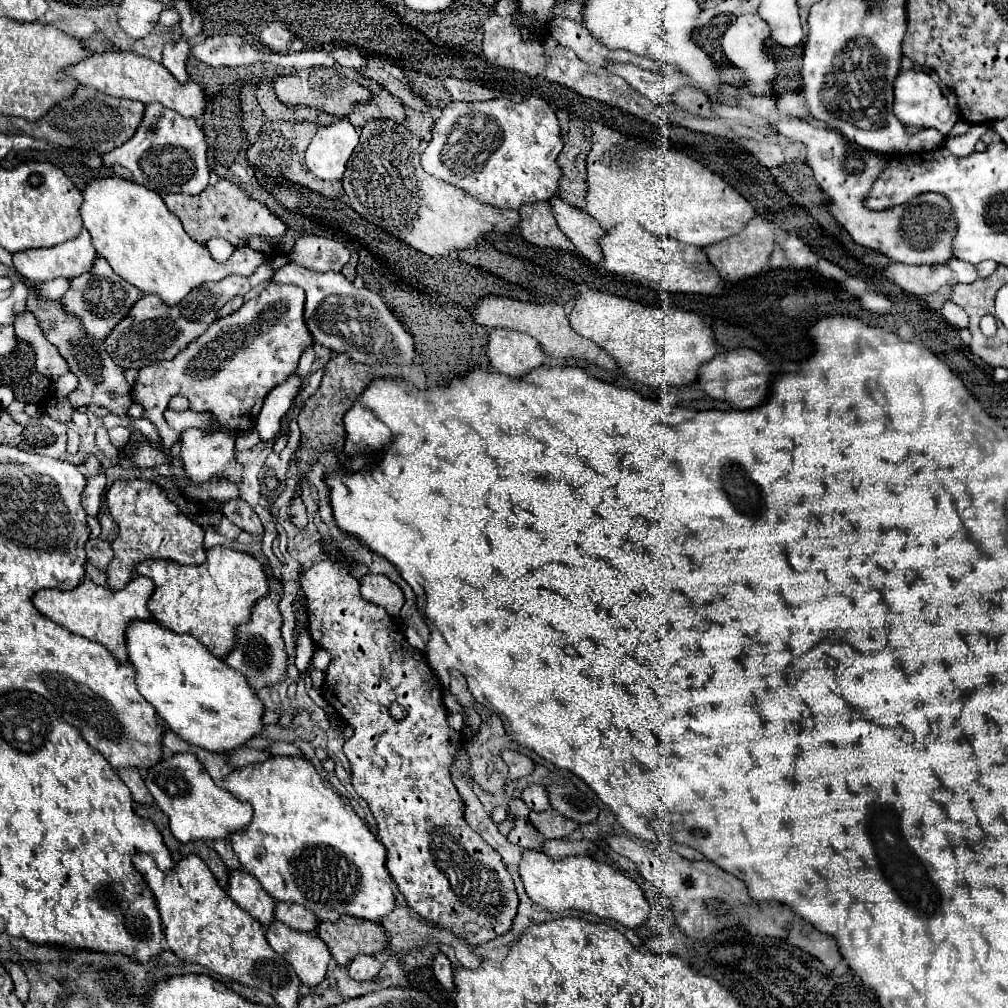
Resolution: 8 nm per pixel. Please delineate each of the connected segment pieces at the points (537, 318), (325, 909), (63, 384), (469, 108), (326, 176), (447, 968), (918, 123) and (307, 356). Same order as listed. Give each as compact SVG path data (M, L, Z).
M488 296L488 298L482 298L482 300L476 304L474 320L476 320L478 324L482 324L482 326L488 326L488 328L508 328L508 330L524 332L524 334L536 338L538 344L542 346L542 350L544 350L548 356L554 356L554 358L582 358L582 360L594 362L596 366L602 366L602 368L606 368L606 370L616 370L616 372L620 372L618 364L616 364L600 346L596 346L596 344L594 344L592 340L588 340L588 338L582 338L580 334L576 334L576 332L570 328L568 316L564 314L562 305L555 302L528 304L528 302L520 302L520 300Z
M274 756L266 762L246 766L232 772L224 782L238 798L246 800L254 808L252 824L240 832L232 834L230 844L242 862L242 866L258 878L262 888L278 902L294 902L314 910L318 920L336 922L342 914L380 922L394 910L396 888L386 872L386 848L368 830L366 822L358 818L348 798L340 798L336 788L332 788L320 772L306 758Z
M66 372L64 376L60 376L52 386L56 386L56 398L60 396L68 396L72 390L76 390L78 386L78 378L74 372Z
M528 96L520 104L506 98L486 102L452 102L442 110L442 156L436 156L436 160L422 160L422 168L426 174L464 190L474 200L498 208L520 210L524 204L550 200L556 194L560 180L556 158L560 150L562 138L556 114L542 98Z
M348 120L318 128L306 150L306 166L322 180L342 180L346 162L358 146L358 130Z
M441 953L435 954L432 968L438 982L452 994L455 987L453 983L453 968L449 959Z
M910 68L910 70L898 72L894 80L894 116L906 126L936 128L942 134L948 134L956 124L956 120L960 118L958 110L948 104L938 84L932 80L932 76L924 68Z
M311 346L307 348L303 353L303 355L301 356L300 366L298 366L298 370L296 370L296 374L304 378L304 376L306 376L308 372L310 372L310 366L312 366L314 360L315 360L315 352L313 347Z

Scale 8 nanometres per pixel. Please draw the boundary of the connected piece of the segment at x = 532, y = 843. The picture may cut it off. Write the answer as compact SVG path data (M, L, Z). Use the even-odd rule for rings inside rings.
M516 818L514 828L508 834L508 842L516 844L520 848L536 848L536 850L540 850L540 844L544 842L544 836L528 820Z

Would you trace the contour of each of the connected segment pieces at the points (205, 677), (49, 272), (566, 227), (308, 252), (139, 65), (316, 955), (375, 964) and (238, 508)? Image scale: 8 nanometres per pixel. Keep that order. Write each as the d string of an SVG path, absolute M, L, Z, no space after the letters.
M134 620L126 630L130 664L136 668L136 684L140 694L156 708L158 716L176 732L182 740L200 746L210 752L232 752L242 748L248 740L258 736L264 730L264 704L250 688L248 680L232 670L224 660L216 658L200 640L190 634L176 634L168 628L162 628L154 620Z
M82 230L78 234L78 238L70 240L70 242L64 242L64 244L58 244L58 246L52 246L52 248L38 248L38 250L22 250L22 252L16 252L12 256L12 262L14 262L14 268L18 270L20 276L28 278L28 280L36 280L36 282L46 282L46 280L54 280L54 278L76 278L84 272L88 272L92 268L96 260L96 248L92 246L92 238L88 234L88 230Z
M552 198L550 204L560 230L572 240L578 252L596 264L602 262L602 250L598 238L604 236L604 230L600 228L600 224L584 210L576 210L574 206L568 206L560 198Z
M302 236L288 254L288 260L314 272L340 272L350 260L350 254L340 242L332 238Z
M106 52L106 54L92 54L90 58L82 60L76 66L68 68L68 76L76 78L84 86L92 86L102 94L116 96L116 98L128 98L138 100L142 104L160 102L162 106L176 110L178 114L194 120L202 120L204 108L206 108L206 94L204 88L192 80L178 82L174 76L158 62L152 62L144 56L132 54L132 52Z
M276 920L266 930L266 938L270 946L294 966L302 984L318 986L324 980L332 956L328 946L314 932L298 932Z
M356 956L354 962L350 962L348 966L348 976L352 980L372 980L378 972L380 972L380 962L374 956Z
M236 498L236 500L228 500L228 502L222 502L220 504L220 512L236 522L242 530L254 534L254 536L262 536L264 534L264 528L260 524L260 518L258 514L252 510L252 506L248 502L244 502L242 498Z

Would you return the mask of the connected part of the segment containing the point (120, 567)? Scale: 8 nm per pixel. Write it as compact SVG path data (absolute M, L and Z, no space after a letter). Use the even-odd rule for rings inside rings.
M118 480L108 488L106 494L108 508L114 520L120 526L120 534L112 542L114 560L108 564L108 586L112 590L124 588L134 578L134 566L148 560L176 560L180 564L204 564L206 548L204 548L204 530L190 522L176 504L172 504L164 490L146 480Z

